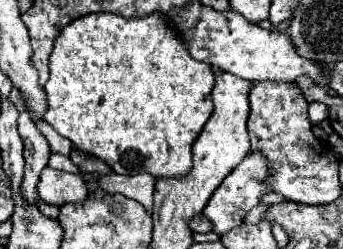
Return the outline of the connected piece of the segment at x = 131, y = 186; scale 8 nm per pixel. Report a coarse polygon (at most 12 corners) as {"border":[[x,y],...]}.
{"border":[[148,173],[98,179],[106,193],[136,199],[152,211],[154,177]]}

